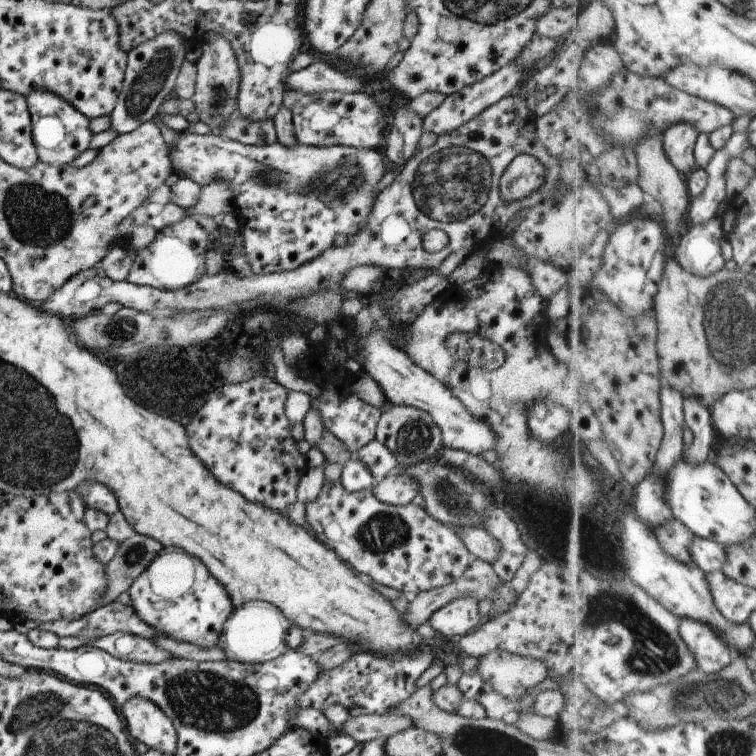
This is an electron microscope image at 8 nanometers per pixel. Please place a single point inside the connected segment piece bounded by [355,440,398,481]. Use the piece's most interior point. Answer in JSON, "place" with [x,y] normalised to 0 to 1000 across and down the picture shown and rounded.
{"place":[501,610]}

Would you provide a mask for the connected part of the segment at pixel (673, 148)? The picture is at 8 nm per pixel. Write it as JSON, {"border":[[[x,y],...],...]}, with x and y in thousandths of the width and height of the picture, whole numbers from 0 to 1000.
{"border":[[[903,161],[890,165],[878,175],[878,197],[882,206],[893,222],[907,234],[923,222],[918,198],[925,179],[917,165]]]}

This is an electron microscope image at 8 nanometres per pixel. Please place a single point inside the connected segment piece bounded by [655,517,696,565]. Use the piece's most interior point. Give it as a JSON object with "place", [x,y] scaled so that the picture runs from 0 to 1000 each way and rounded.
{"place":[894,712]}

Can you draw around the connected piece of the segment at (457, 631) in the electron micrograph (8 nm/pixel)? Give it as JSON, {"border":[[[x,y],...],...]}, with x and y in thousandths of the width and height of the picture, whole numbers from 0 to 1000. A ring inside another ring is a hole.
{"border":[[[623,790],[599,792],[569,812],[565,823],[583,841],[611,843],[638,823],[640,817],[631,810],[630,796]]]}

